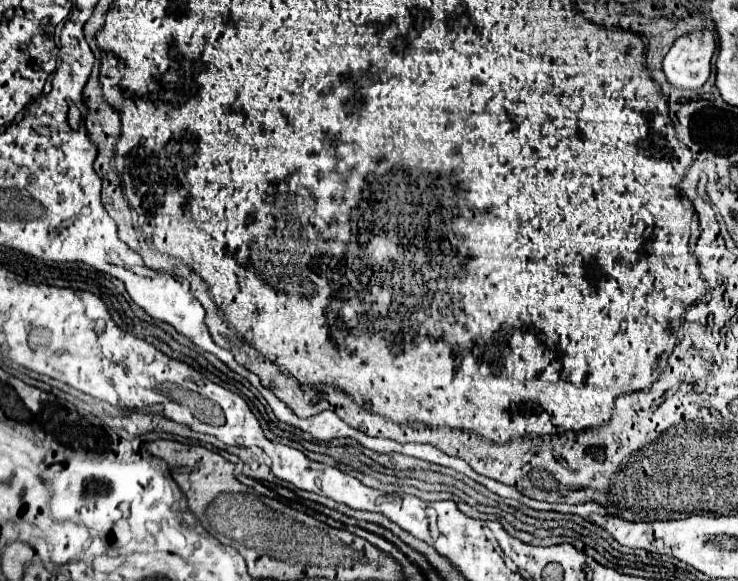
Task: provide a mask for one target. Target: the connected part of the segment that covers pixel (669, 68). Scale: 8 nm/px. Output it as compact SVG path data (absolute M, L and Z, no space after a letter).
M709 30L685 34L675 40L673 50L663 58L667 82L675 88L701 88L711 72L715 36Z

